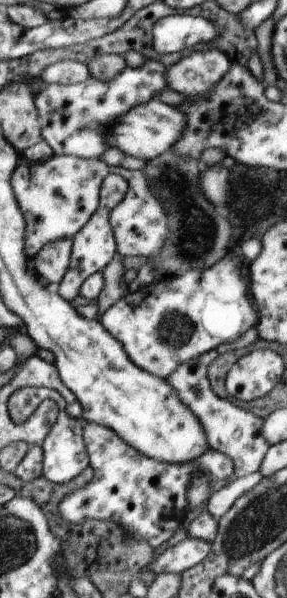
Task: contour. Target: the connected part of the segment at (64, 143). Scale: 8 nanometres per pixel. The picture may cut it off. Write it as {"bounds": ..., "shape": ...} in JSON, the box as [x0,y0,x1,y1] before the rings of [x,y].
{"bounds":[34,56,167,160],"shape":[[[146,56],[143,57],[144,62],[140,66],[126,67],[112,80],[100,82],[90,77],[80,84],[48,83],[44,90],[34,94],[34,103],[40,115],[41,139],[50,146],[53,154],[97,160],[110,146],[106,142],[106,134],[112,128],[114,120],[122,117],[122,114],[126,114],[134,106],[155,98],[158,92],[167,88],[164,64],[158,58],[150,60]]]}

